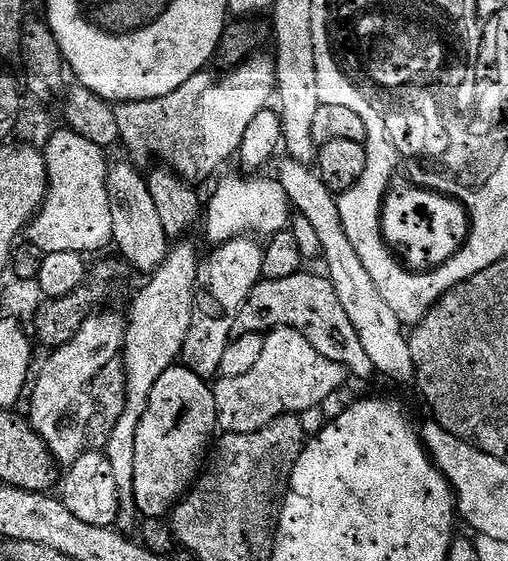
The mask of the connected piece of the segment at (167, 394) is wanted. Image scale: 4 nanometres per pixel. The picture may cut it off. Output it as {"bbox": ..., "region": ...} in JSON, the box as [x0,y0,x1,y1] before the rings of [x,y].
{"bbox":[133,363,217,518],"region":[[[176,363],[166,370],[150,393],[149,405],[138,423],[137,442],[134,443],[133,499],[141,518],[167,518],[179,505],[201,472],[202,462],[214,437],[212,432],[216,433],[217,429],[216,395],[213,386],[205,378],[194,375],[194,371],[184,368],[183,364]]]}

